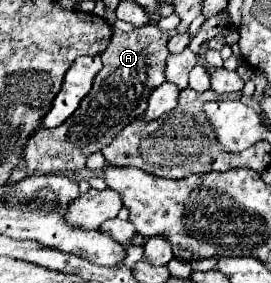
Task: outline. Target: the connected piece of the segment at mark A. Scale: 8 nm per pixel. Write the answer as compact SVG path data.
M151 23L133 29L131 33L113 29L113 37L105 53L101 53L103 69L95 77L93 89L81 101L73 117L55 129L39 129L29 139L29 145L25 147L27 173L75 173L83 169L85 159L91 153L109 145L109 141L113 141L113 137L129 125L133 117L143 115L149 99L147 91L165 83L165 59L169 55L167 41L169 35Z

